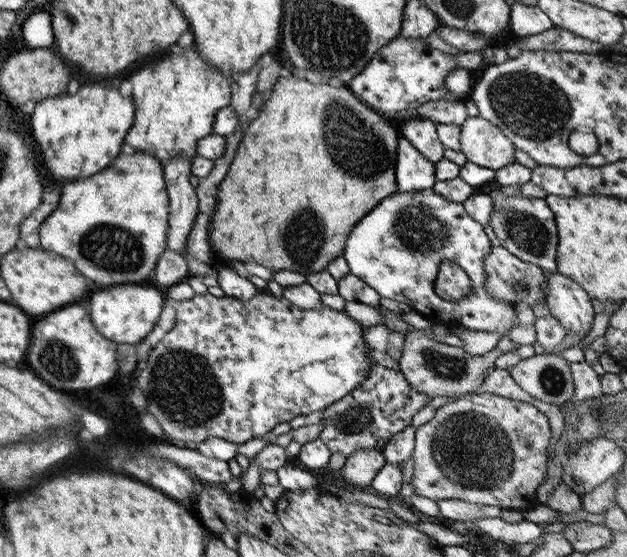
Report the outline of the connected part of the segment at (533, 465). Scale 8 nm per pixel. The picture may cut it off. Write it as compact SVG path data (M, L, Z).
M469 392L436 408L429 421L414 429L414 445L410 456L413 460L413 475L410 484L415 495L435 502L453 499L500 509L531 510L539 506L535 489L546 475L549 442L551 430L547 425L547 417L533 405L491 393Z

